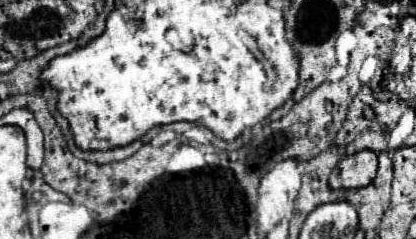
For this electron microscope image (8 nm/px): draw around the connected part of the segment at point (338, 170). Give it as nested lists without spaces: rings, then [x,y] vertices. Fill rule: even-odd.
[[[361,150],[353,156],[347,156],[335,166],[329,176],[329,188],[333,190],[351,190],[367,186],[377,174],[377,154],[371,150]]]

